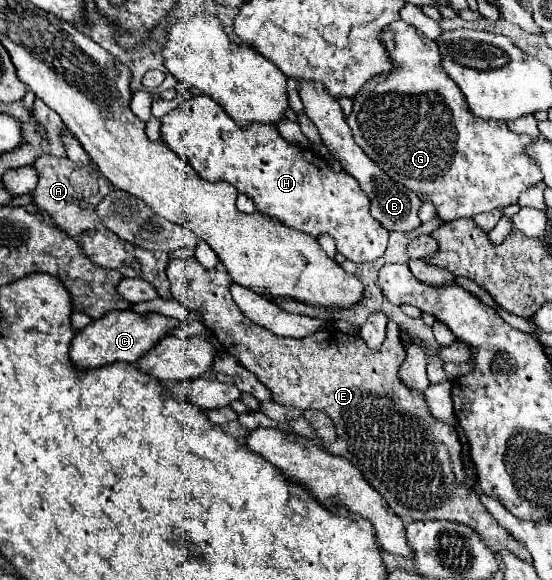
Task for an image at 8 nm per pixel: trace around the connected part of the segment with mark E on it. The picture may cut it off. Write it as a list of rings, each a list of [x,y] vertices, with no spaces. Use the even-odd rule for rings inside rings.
[[[180,258],[170,262],[168,266],[168,278],[170,278],[170,292],[172,296],[184,304],[186,308],[192,308],[202,314],[202,322],[208,326],[208,330],[220,340],[224,350],[232,354],[242,366],[246,366],[250,372],[256,374],[256,378],[272,392],[272,400],[282,406],[294,406],[298,410],[306,408],[318,408],[326,412],[334,420],[336,428],[336,442],[320,442],[326,452],[344,456],[350,460],[370,482],[372,488],[376,488],[388,506],[400,516],[408,520],[458,520],[464,524],[470,524],[476,528],[476,532],[482,536],[482,542],[488,548],[494,548],[494,552],[500,552],[502,548],[508,548],[514,552],[520,560],[532,564],[528,550],[512,536],[506,528],[502,528],[492,514],[482,506],[476,492],[466,486],[466,472],[462,464],[462,446],[458,442],[458,434],[452,426],[436,420],[426,404],[426,396],[422,392],[416,392],[412,388],[406,388],[398,376],[400,364],[406,358],[406,350],[400,340],[400,328],[396,322],[388,322],[386,328],[386,340],[382,342],[380,350],[372,350],[366,346],[366,342],[360,336],[348,336],[336,328],[322,328],[310,336],[304,338],[284,338],[276,336],[270,330],[254,324],[248,320],[236,302],[230,296],[230,284],[232,278],[226,272],[222,264],[214,270],[206,270],[196,258]]]

